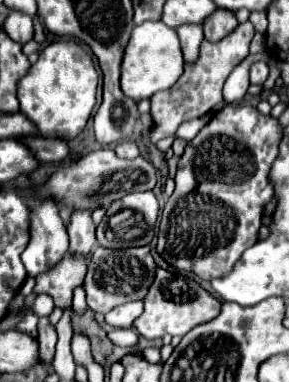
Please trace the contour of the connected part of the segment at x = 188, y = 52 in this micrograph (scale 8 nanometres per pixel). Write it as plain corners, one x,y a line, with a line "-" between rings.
187,24
187,26
179,26
177,34
181,40
185,62
195,62
195,58
199,58
199,46
203,42
203,28

